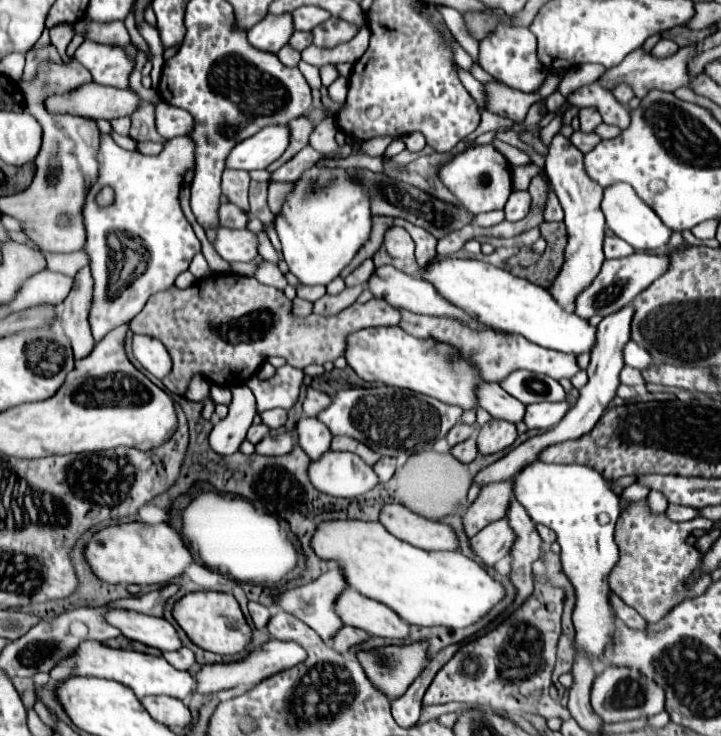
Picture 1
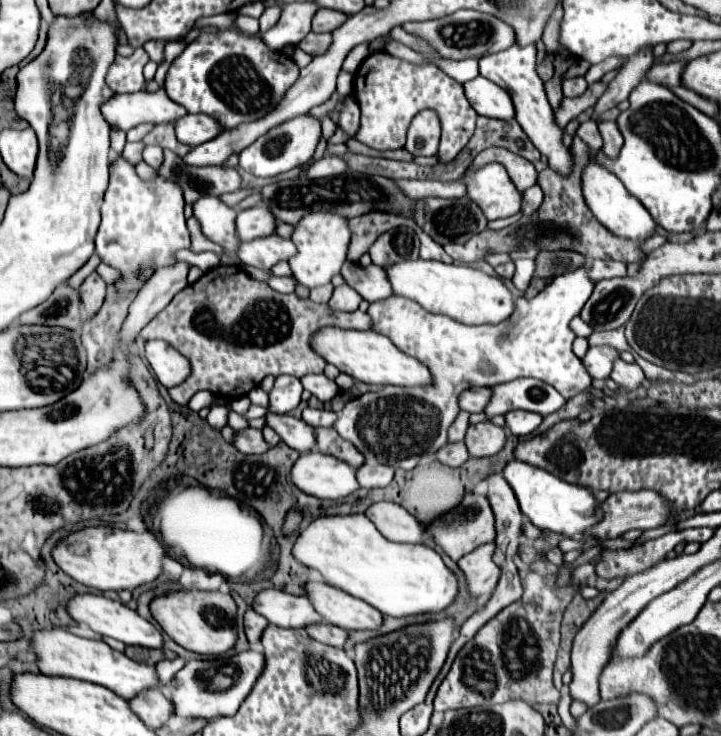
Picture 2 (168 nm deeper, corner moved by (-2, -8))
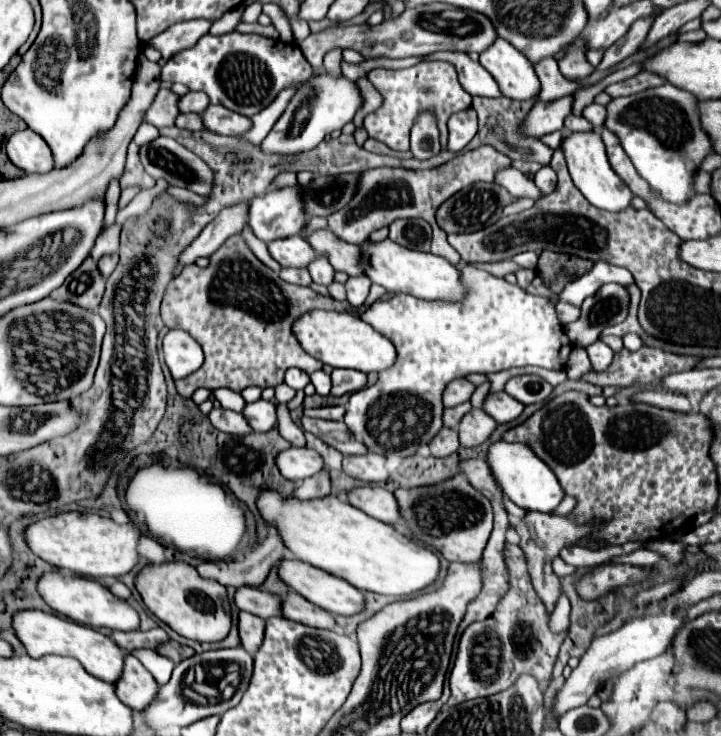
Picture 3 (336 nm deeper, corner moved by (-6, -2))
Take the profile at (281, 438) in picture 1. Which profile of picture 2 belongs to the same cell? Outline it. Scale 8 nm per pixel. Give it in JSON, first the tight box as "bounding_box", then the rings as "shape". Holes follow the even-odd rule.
{"bounding_box":[234,429,270,455],"shape":[[[244,429],[236,433],[236,441],[234,441],[236,449],[246,453],[246,455],[262,455],[264,451],[270,449],[270,445],[262,439],[262,431],[260,429]]]}

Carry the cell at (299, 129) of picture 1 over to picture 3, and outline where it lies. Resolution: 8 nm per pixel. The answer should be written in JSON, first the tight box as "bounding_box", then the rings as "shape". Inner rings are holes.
{"bounding_box":[324,49,342,75],"shape":[[[332,49],[326,53],[324,57],[324,69],[334,73],[334,75],[340,75],[340,61],[342,61],[342,49]]]}

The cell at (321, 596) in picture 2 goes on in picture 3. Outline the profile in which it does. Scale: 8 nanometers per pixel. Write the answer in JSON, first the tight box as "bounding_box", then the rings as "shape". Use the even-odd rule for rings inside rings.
{"bounding_box":[278,559,364,615],"shape":[[[282,559],[278,563],[278,575],[296,593],[304,595],[310,603],[326,609],[332,615],[354,615],[354,613],[360,613],[362,607],[364,607],[364,597],[356,587],[352,587],[348,581],[342,581],[340,577],[334,577],[334,575],[330,575],[330,573],[318,569],[318,567],[312,567],[304,561]]]}

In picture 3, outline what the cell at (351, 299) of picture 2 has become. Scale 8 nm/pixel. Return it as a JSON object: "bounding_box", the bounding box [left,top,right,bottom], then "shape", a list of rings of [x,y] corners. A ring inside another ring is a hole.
{"bounding_box":[346,277,372,307],"shape":[[[350,277],[346,283],[346,291],[348,291],[348,303],[352,303],[354,307],[364,305],[368,291],[370,291],[372,281],[368,277]]]}

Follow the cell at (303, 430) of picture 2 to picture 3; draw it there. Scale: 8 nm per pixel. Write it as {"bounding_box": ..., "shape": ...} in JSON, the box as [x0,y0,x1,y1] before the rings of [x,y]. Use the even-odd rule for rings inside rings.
{"bounding_box":[242,399,276,431],"shape":[[[260,399],[254,403],[246,403],[242,415],[250,421],[254,431],[268,431],[276,425],[276,407],[272,405],[272,401]]]}

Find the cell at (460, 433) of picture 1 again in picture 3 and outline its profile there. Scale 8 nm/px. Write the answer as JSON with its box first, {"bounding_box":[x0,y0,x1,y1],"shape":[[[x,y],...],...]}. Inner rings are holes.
{"bounding_box":[444,401,470,429],"shape":[[[470,401],[466,403],[460,403],[452,409],[444,409],[444,427],[450,427],[450,429],[456,429],[460,419],[470,411]]]}

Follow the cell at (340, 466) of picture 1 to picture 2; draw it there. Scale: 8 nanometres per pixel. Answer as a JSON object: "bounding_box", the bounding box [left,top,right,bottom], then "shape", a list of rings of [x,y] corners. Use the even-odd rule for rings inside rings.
{"bounding_box":[292,451,360,499],"shape":[[[320,451],[300,455],[292,467],[292,481],[304,493],[320,499],[346,499],[360,489],[354,467]]]}

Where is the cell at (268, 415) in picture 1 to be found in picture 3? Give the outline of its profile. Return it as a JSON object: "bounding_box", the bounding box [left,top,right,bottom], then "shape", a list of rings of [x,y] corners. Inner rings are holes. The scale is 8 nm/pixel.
{"bounding_box":[214,389,244,413],"shape":[[[216,389],[216,391],[214,391],[214,397],[220,401],[222,407],[232,409],[232,411],[238,411],[238,413],[240,413],[242,407],[244,407],[244,399],[242,399],[242,395],[236,393],[236,391],[230,391],[230,389]]]}

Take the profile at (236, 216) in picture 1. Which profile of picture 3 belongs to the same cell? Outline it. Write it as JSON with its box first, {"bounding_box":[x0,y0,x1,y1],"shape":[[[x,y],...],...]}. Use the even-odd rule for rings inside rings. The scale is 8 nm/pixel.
{"bounding_box":[250,185,306,243],"shape":[[[300,185],[272,189],[250,201],[250,229],[264,243],[300,235],[306,229],[304,205],[300,205]]]}

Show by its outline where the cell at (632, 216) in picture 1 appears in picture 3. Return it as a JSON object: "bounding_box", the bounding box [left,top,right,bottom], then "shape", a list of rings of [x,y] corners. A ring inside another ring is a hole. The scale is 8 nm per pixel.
{"bounding_box":[560,131,632,211],"shape":[[[578,131],[578,133],[564,133],[560,149],[564,153],[570,177],[574,181],[574,185],[580,189],[580,193],[598,209],[606,209],[606,211],[624,211],[626,207],[630,207],[632,201],[632,191],[624,185],[624,181],[612,171],[608,157],[606,157],[606,149],[604,143],[600,139],[600,135],[596,131]]]}

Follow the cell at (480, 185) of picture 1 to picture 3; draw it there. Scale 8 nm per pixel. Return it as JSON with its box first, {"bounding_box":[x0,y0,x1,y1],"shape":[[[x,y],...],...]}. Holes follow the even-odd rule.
{"bounding_box":[494,167,542,201],"shape":[[[508,167],[508,169],[500,171],[494,181],[496,181],[498,185],[506,187],[514,197],[530,197],[530,199],[534,199],[534,201],[542,197],[542,193],[540,193],[540,189],[536,189],[534,181],[532,181],[532,179],[526,179],[518,169]]]}

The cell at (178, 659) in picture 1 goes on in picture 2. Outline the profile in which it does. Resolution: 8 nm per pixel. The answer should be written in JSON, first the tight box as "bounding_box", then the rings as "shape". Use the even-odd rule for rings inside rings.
{"bounding_box":[156,657,184,683],"shape":[[[176,657],[172,661],[170,659],[164,659],[164,661],[156,663],[156,671],[158,671],[160,681],[162,683],[168,683],[176,675],[176,671],[180,671],[180,667],[184,667],[184,661],[180,657]]]}

